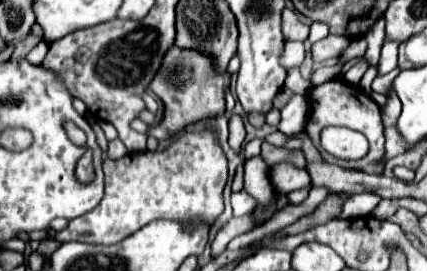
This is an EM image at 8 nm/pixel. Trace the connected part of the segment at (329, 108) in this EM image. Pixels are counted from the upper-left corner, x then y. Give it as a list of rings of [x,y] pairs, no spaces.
[[[330,80],[326,84],[310,88],[308,102],[310,102],[310,116],[308,116],[308,122],[306,122],[306,134],[310,136],[310,140],[314,142],[314,146],[318,150],[320,150],[320,130],[324,126],[346,126],[350,130],[358,130],[366,136],[366,140],[370,144],[368,154],[360,160],[340,160],[340,158],[334,158],[332,154],[320,150],[320,156],[328,164],[336,164],[336,166],[342,166],[342,168],[360,168],[362,172],[368,172],[368,174],[384,170],[384,166],[378,164],[378,160],[384,154],[384,126],[382,126],[382,120],[380,120],[380,108],[370,96],[364,94],[364,90],[360,86],[352,86],[344,80]]]

